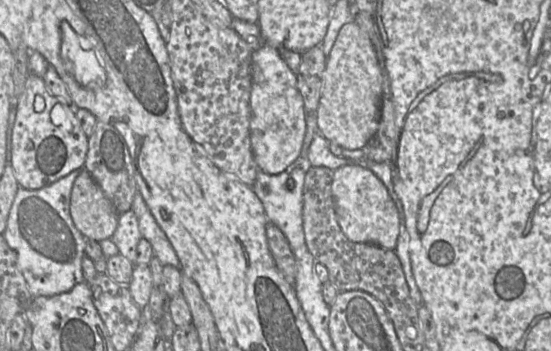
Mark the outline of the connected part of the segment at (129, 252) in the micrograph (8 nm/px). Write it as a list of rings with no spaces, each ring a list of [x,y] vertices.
[[[132,210],[118,215],[118,224],[110,240],[118,248],[119,254],[127,258],[132,264],[137,258],[136,248],[142,238],[138,220]]]

